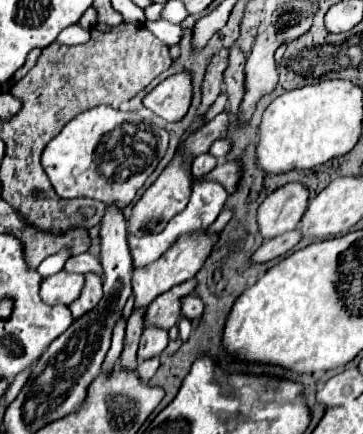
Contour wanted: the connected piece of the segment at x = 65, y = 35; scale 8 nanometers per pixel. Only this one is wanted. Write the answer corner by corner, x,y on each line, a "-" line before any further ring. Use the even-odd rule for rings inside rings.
72,24
66,30
62,30
56,40
60,40
62,44
80,44
80,42
90,40
90,32
84,30
80,24

